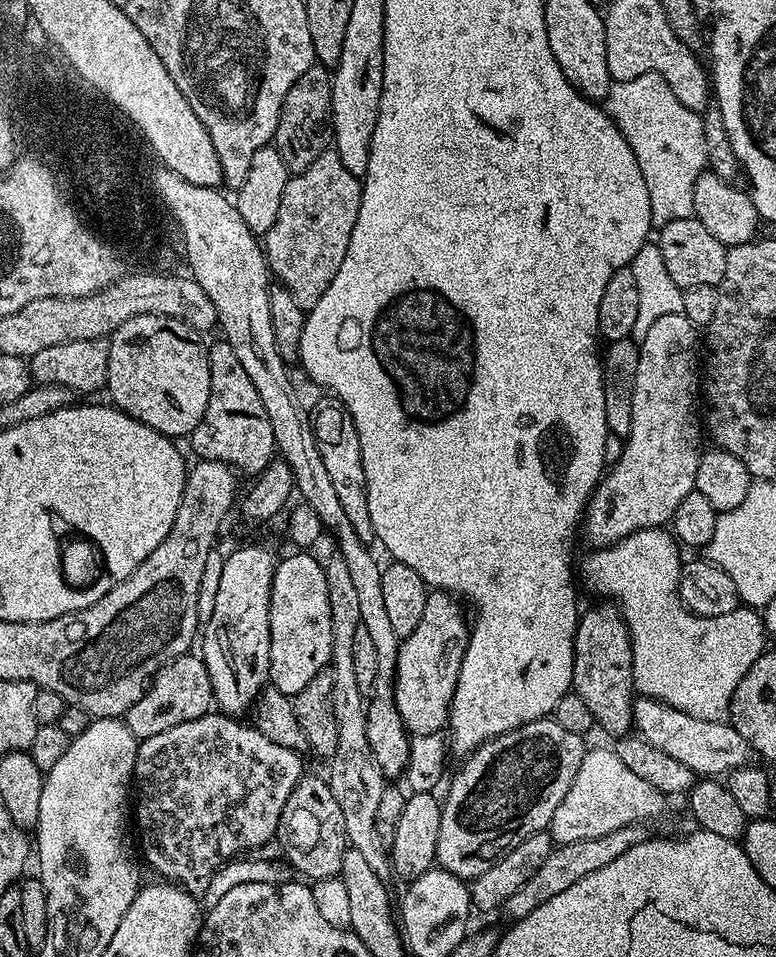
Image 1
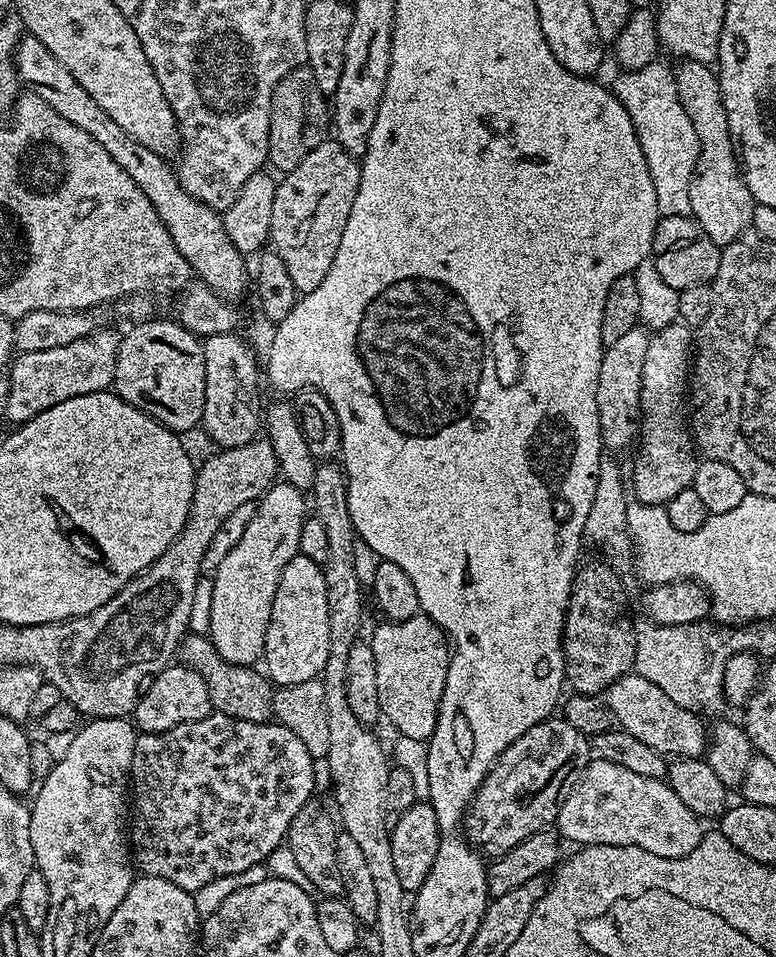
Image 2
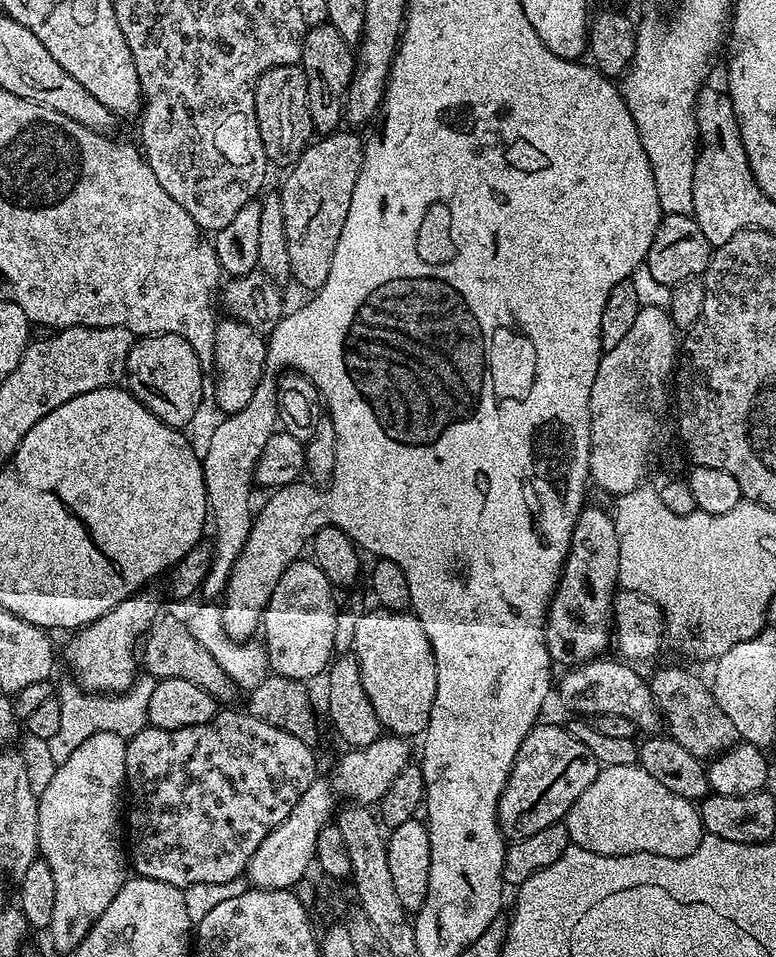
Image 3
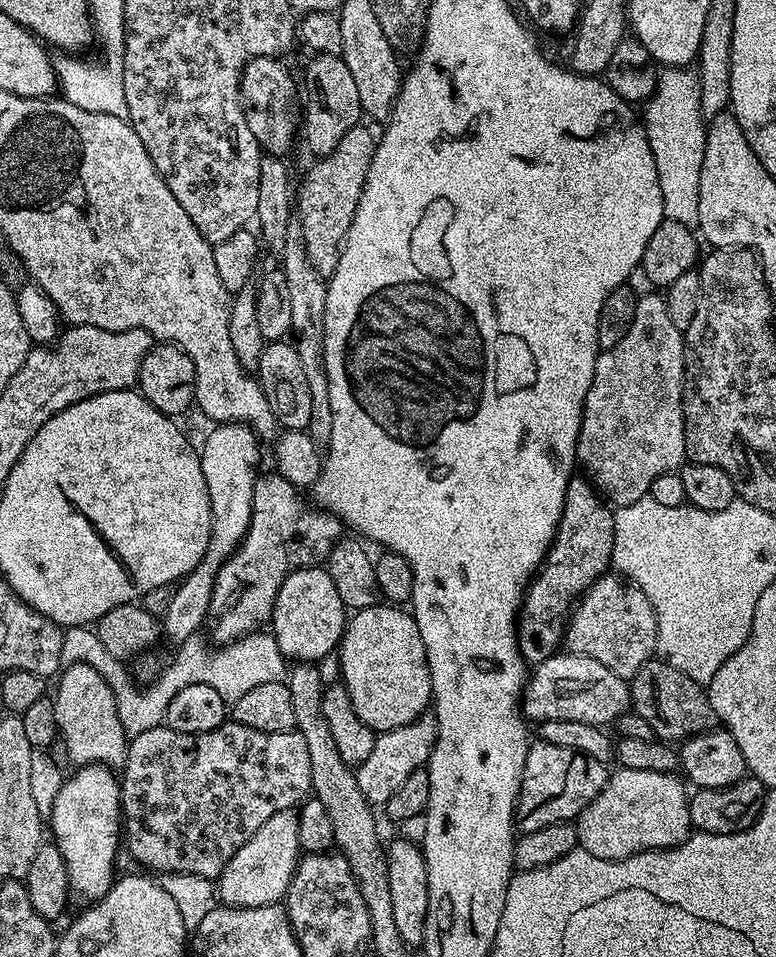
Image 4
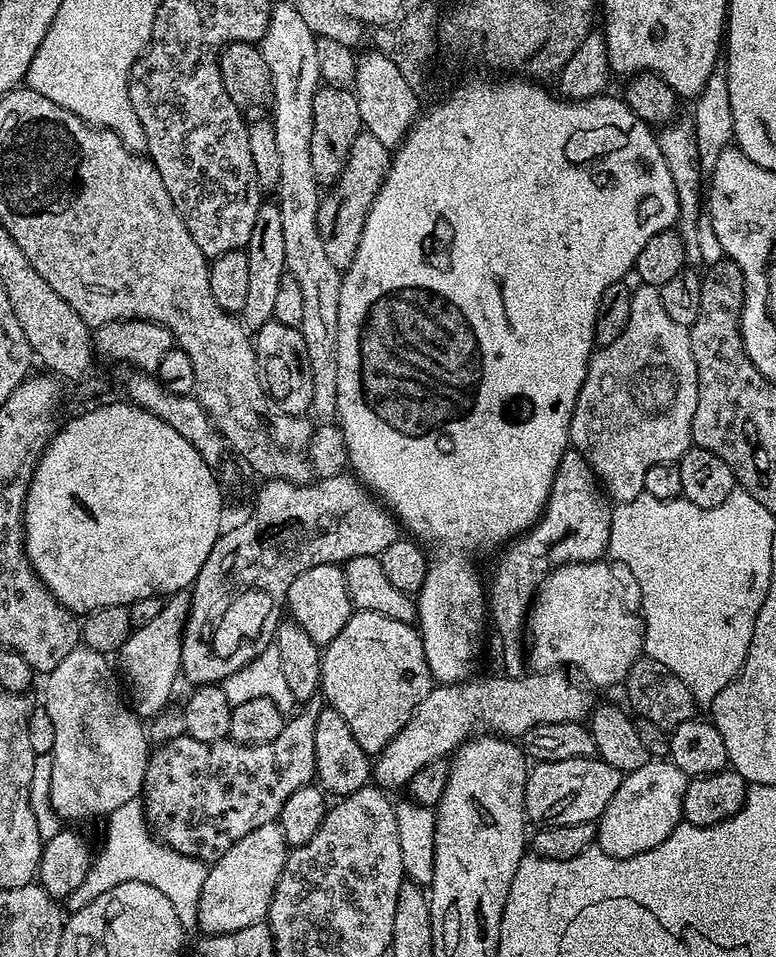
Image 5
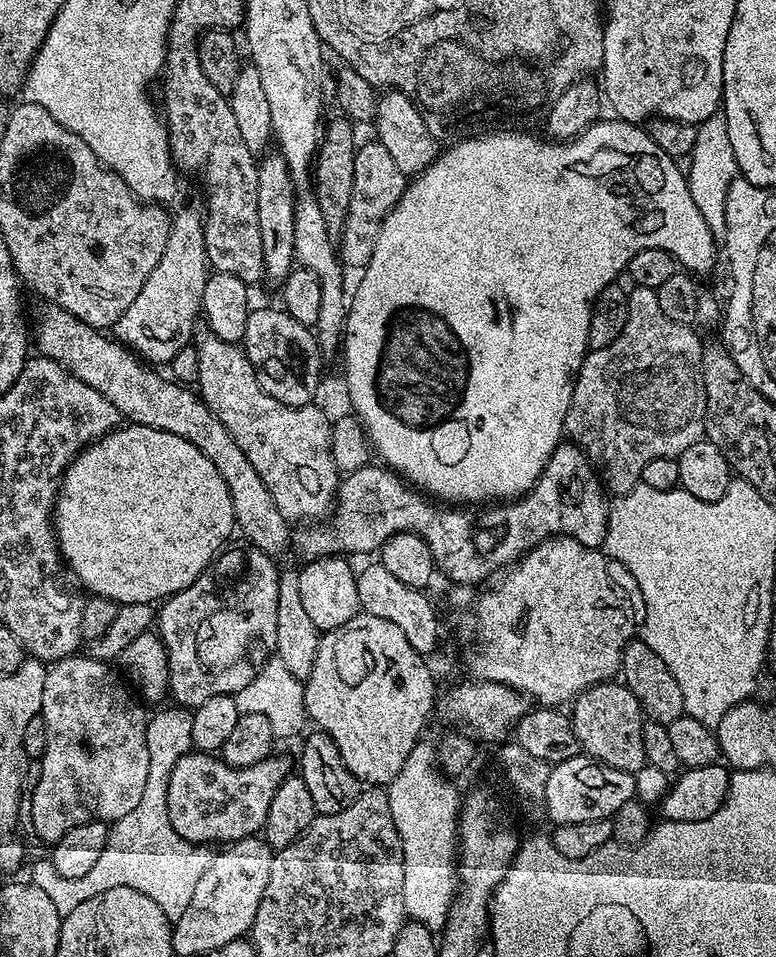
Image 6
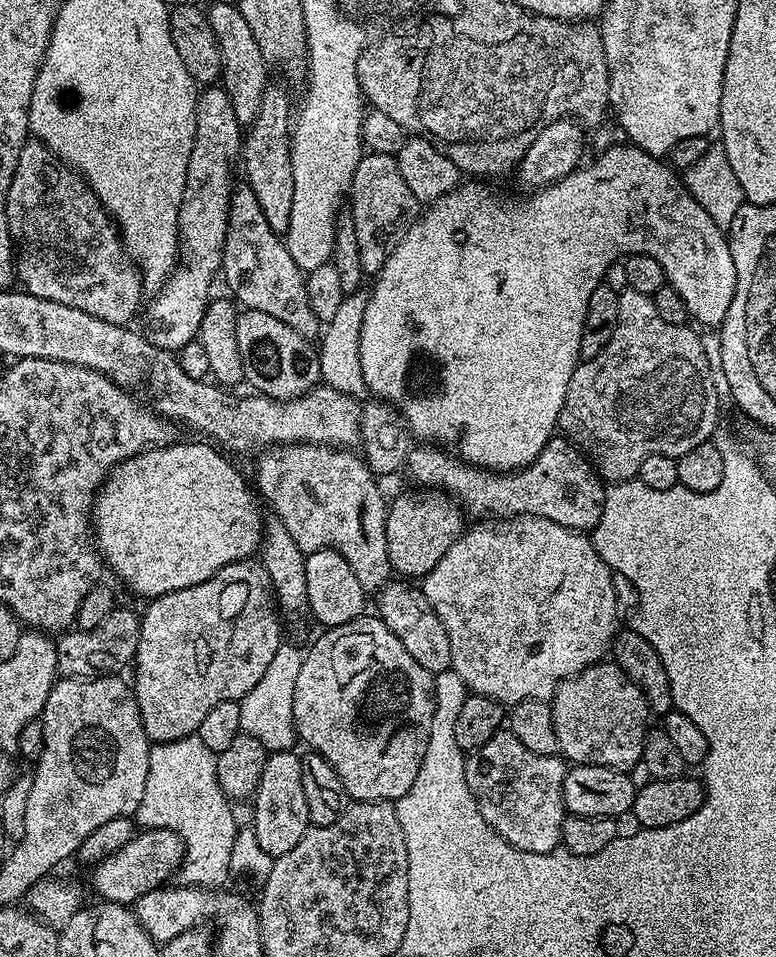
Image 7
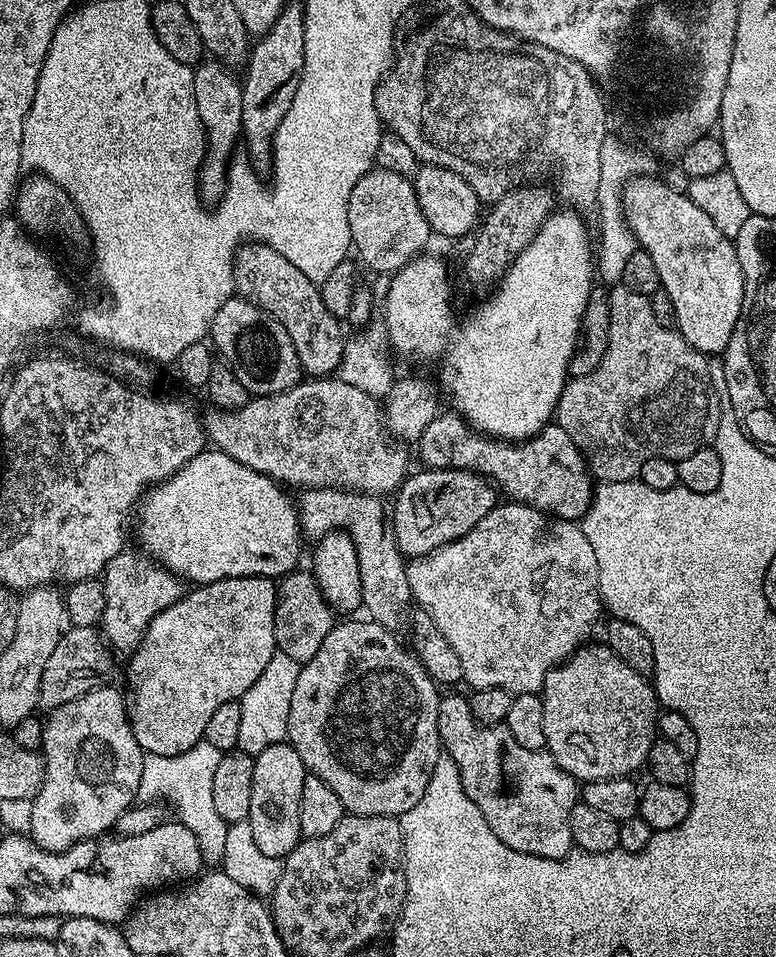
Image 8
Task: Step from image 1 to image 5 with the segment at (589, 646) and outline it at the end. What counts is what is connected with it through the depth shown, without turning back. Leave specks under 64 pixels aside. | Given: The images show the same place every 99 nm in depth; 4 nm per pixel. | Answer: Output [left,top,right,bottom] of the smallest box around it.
[486,450,613,678]

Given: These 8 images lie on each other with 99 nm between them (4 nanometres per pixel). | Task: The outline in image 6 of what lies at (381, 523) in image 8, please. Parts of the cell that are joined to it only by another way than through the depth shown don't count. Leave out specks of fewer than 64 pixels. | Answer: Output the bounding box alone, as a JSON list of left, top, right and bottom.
[194,330,342,522]

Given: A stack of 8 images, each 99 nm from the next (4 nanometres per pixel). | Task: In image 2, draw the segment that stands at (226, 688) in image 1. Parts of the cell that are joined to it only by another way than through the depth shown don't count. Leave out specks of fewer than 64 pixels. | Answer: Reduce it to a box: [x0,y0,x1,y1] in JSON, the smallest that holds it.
[207,482,306,666]

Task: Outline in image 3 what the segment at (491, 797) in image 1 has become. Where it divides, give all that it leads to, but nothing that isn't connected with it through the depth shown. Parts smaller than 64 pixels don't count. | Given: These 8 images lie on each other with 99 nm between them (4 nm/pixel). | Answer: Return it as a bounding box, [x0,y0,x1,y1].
[496,723,602,841]

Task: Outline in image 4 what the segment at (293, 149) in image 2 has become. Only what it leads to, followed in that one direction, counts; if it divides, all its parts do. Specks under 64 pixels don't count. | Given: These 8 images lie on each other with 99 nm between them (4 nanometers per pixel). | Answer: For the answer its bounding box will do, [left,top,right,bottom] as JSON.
[240,56,298,158]

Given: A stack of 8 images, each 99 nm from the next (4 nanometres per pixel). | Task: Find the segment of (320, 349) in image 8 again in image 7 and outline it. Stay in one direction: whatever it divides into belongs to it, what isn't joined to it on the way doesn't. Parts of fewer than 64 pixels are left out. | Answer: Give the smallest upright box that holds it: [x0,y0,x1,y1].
[220,186,322,341]

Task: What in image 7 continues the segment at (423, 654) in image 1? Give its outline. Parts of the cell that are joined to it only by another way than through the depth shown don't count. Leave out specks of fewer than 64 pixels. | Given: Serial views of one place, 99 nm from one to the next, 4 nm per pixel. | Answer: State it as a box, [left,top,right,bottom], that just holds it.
[294,614,433,802]

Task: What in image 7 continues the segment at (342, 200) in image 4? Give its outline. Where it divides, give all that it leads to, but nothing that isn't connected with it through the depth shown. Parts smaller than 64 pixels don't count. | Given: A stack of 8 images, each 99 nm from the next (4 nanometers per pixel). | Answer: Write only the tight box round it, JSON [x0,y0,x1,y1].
[350,152,418,274]

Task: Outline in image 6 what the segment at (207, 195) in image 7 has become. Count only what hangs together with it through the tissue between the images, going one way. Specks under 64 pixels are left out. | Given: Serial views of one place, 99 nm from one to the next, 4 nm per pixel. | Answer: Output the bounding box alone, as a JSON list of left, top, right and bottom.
[110,204,210,365]

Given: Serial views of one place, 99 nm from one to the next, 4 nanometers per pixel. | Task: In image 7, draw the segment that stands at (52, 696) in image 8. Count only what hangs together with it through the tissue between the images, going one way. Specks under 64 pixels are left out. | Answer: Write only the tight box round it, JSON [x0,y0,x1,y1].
[56,606,140,678]

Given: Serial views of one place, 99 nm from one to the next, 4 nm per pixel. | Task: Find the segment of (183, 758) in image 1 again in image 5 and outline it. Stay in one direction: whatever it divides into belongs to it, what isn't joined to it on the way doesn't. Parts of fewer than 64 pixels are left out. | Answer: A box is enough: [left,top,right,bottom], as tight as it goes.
[142,716,316,862]

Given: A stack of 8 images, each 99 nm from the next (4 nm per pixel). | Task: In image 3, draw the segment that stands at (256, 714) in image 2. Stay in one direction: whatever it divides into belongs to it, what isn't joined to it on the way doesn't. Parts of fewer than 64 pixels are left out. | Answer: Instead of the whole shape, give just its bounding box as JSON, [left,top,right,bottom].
[142,614,238,706]

